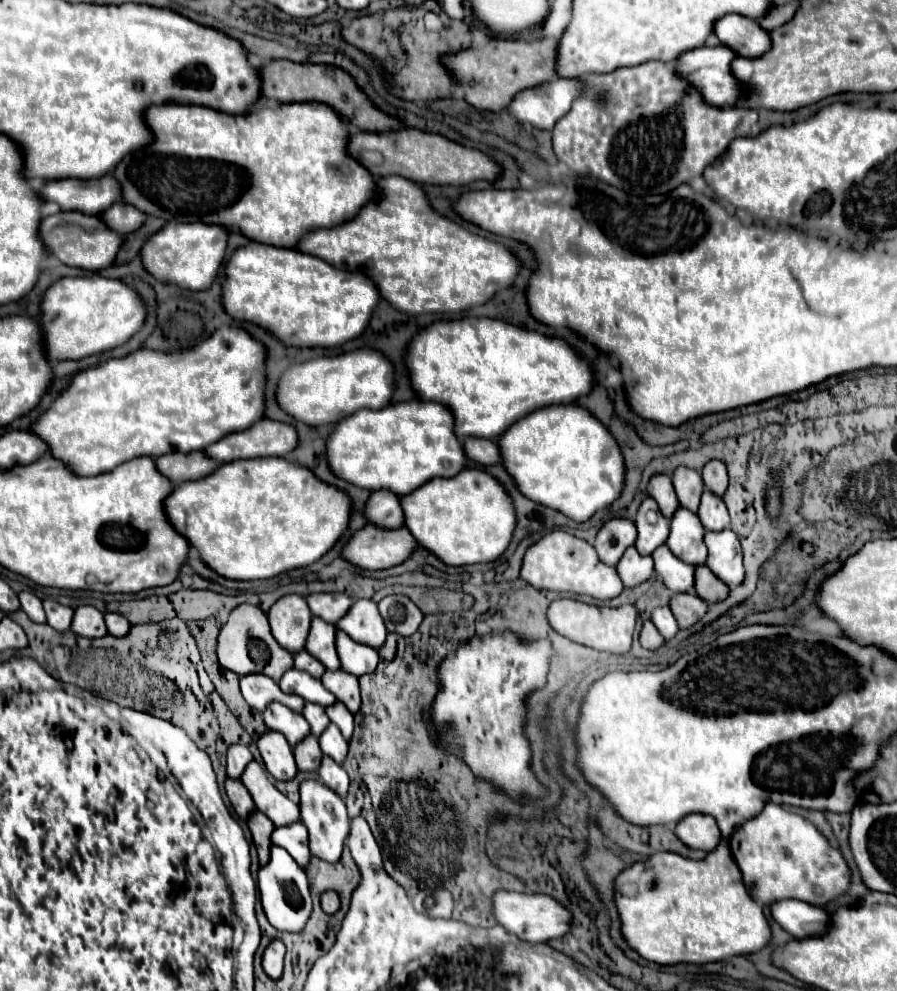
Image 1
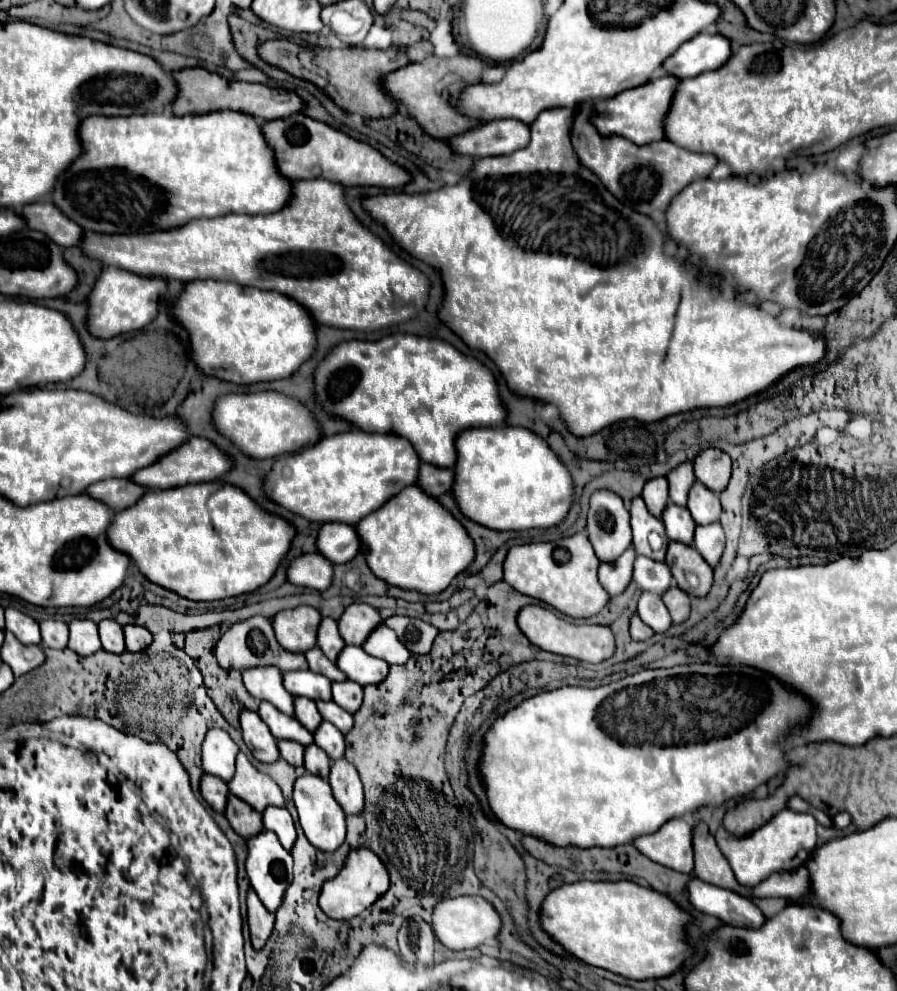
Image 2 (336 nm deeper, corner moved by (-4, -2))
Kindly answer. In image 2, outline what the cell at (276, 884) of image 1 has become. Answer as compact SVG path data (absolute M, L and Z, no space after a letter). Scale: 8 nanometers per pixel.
M262 831L260 835L248 839L246 873L248 873L252 889L258 893L264 907L270 909L270 913L276 913L278 907L282 905L286 887L290 885L290 879L294 877L294 861L292 861L292 855L282 847L282 843L278 843L278 837L272 831Z

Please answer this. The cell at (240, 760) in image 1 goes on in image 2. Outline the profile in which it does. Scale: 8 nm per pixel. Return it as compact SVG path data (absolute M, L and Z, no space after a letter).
M210 729L202 743L202 769L204 773L216 775L224 781L234 777L234 763L238 755L238 745L222 729Z

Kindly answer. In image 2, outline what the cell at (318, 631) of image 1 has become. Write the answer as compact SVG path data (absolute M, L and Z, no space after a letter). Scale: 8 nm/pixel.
M324 617L318 627L318 647L322 649L322 653L334 663L344 645L346 643L338 633L338 623L330 617Z

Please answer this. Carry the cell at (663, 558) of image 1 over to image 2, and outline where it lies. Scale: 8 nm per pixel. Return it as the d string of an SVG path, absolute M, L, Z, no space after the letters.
M636 557L634 581L642 591L662 595L664 591L670 589L674 577L670 575L670 567L666 567L666 563L658 563L648 557Z

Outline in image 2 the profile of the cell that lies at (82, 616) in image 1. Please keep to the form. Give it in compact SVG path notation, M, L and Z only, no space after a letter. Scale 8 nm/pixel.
M104 619L104 621L98 623L98 629L100 629L102 649L106 649L110 653L126 651L124 635L122 635L122 625L118 625L114 619Z

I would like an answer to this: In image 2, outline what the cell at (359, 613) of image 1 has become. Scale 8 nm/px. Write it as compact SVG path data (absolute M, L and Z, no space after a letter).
M380 623L380 625L370 633L370 637L368 637L366 643L362 645L362 649L364 649L368 655L386 661L388 665L394 665L394 663L402 665L402 663L406 663L406 661L410 659L410 655L412 655L412 653L398 641L396 633L390 631L390 627L386 627L384 623Z

